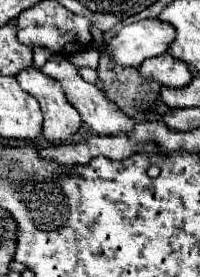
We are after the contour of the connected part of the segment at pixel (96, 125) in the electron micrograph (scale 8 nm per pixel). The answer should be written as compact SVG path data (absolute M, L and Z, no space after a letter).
M52 54L52 56L48 58L48 62L42 66L42 72L44 72L48 78L54 78L56 82L60 82L60 86L62 86L62 90L64 90L64 94L66 94L66 100L78 110L78 114L82 116L82 122L84 122L86 126L90 126L92 132L96 132L96 134L102 134L102 132L104 132L104 134L116 134L118 130L132 130L132 128L134 128L134 120L128 118L126 114L122 114L122 112L118 110L118 106L112 104L112 102L106 98L104 90L96 88L94 84L84 82L84 80L80 78L80 74L78 74L78 68L76 68L64 54Z

